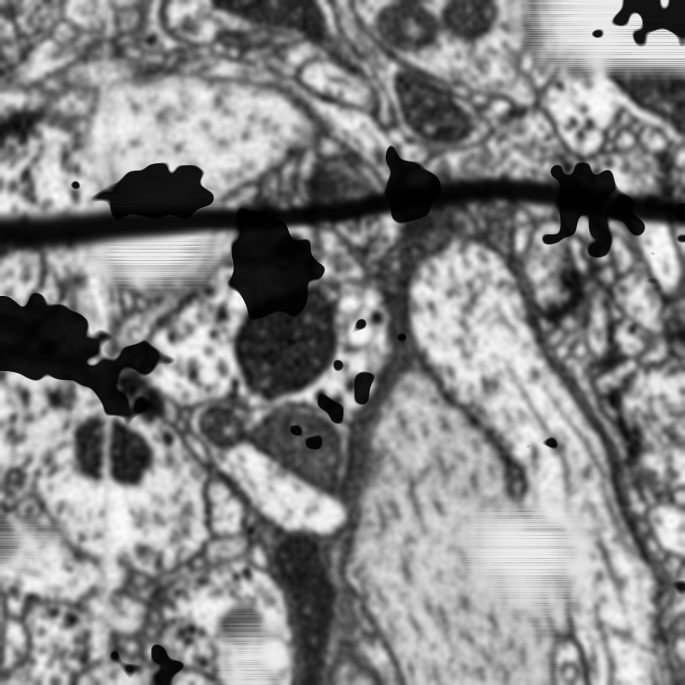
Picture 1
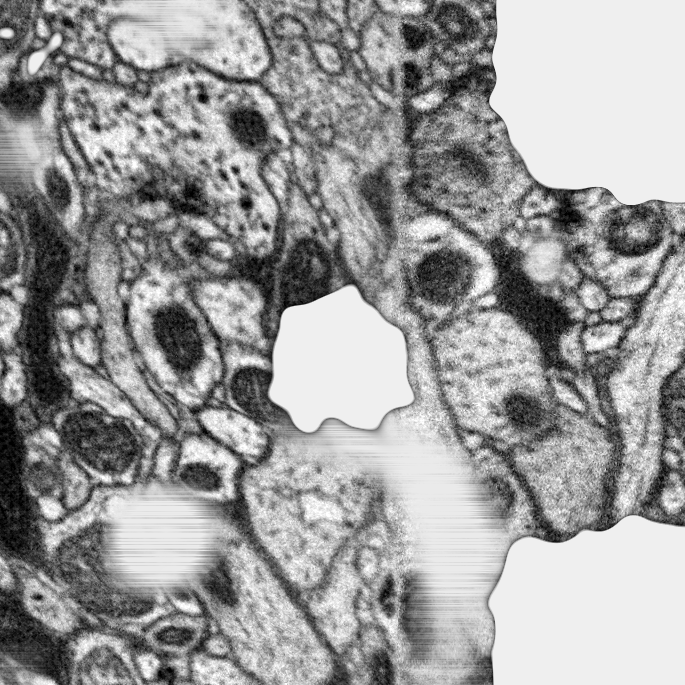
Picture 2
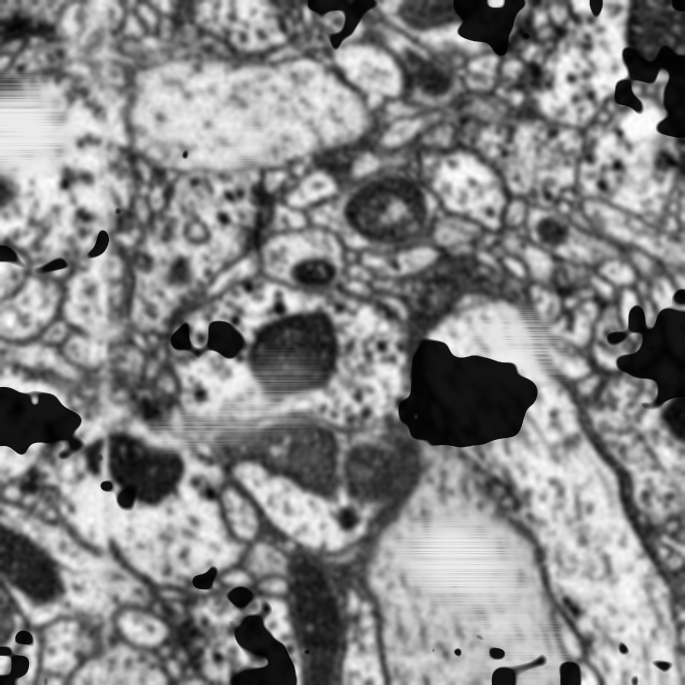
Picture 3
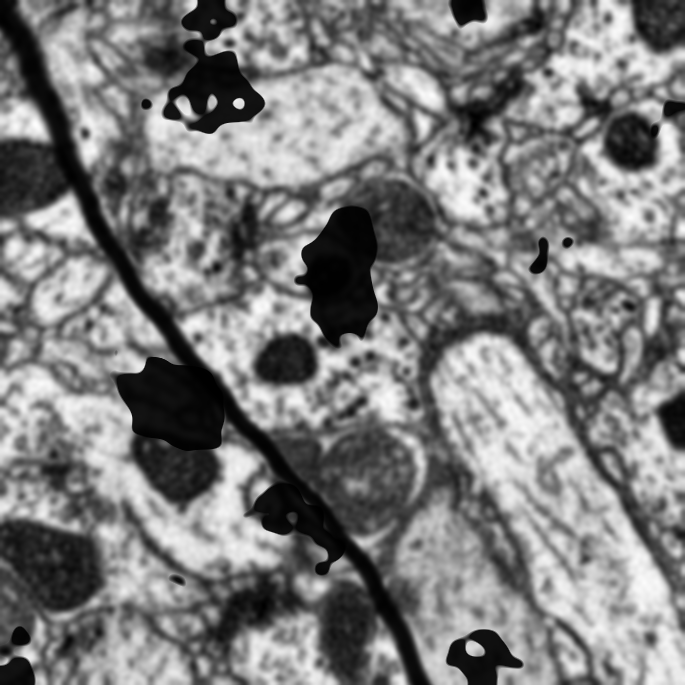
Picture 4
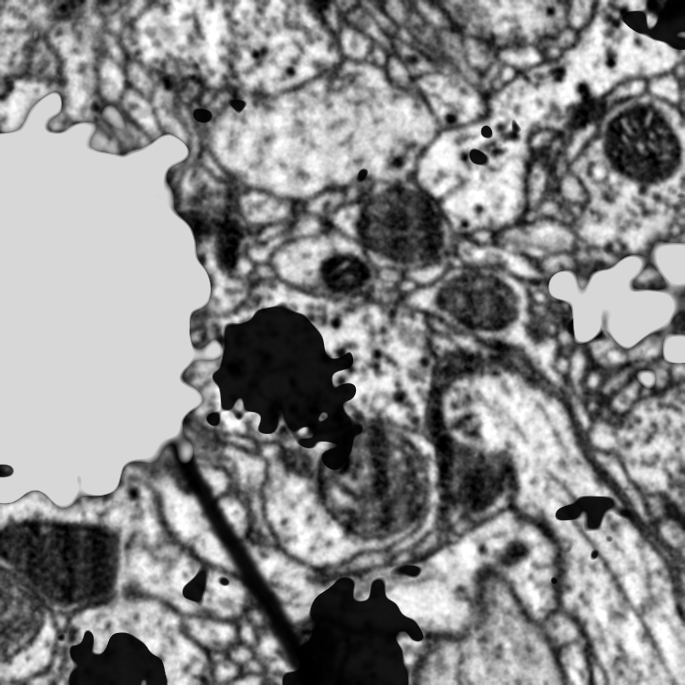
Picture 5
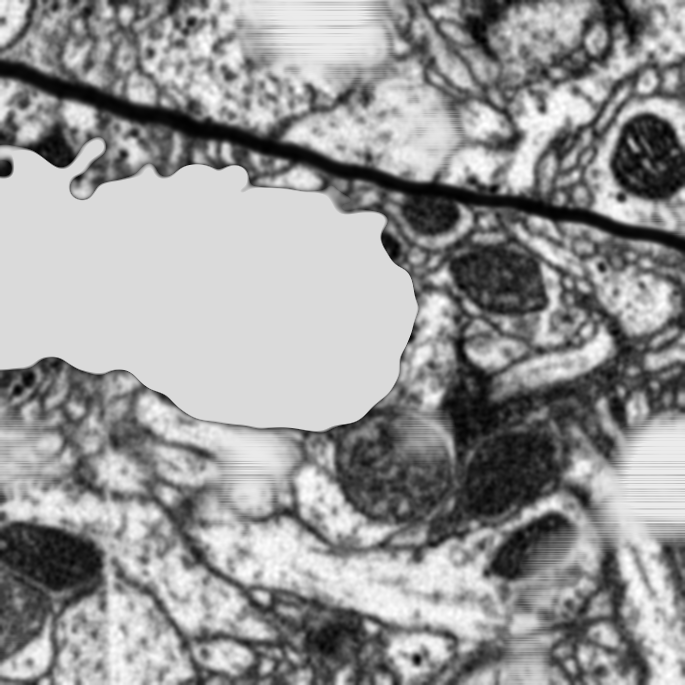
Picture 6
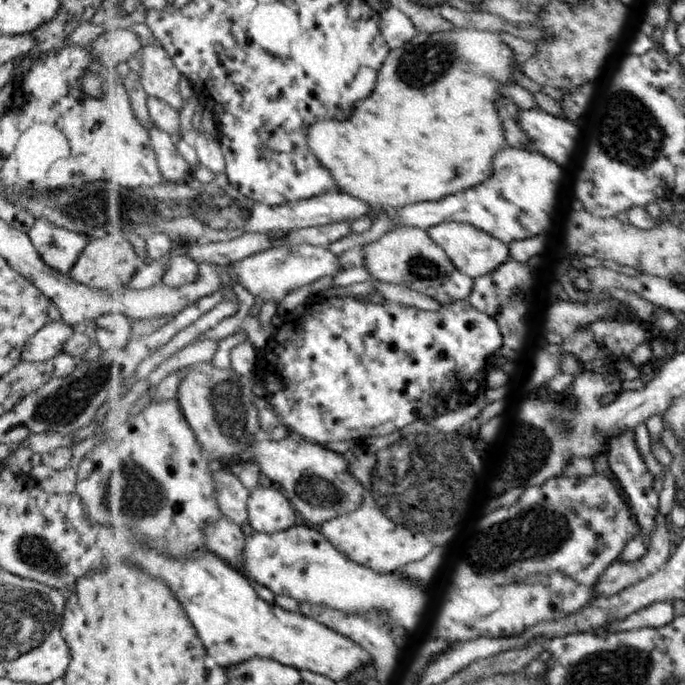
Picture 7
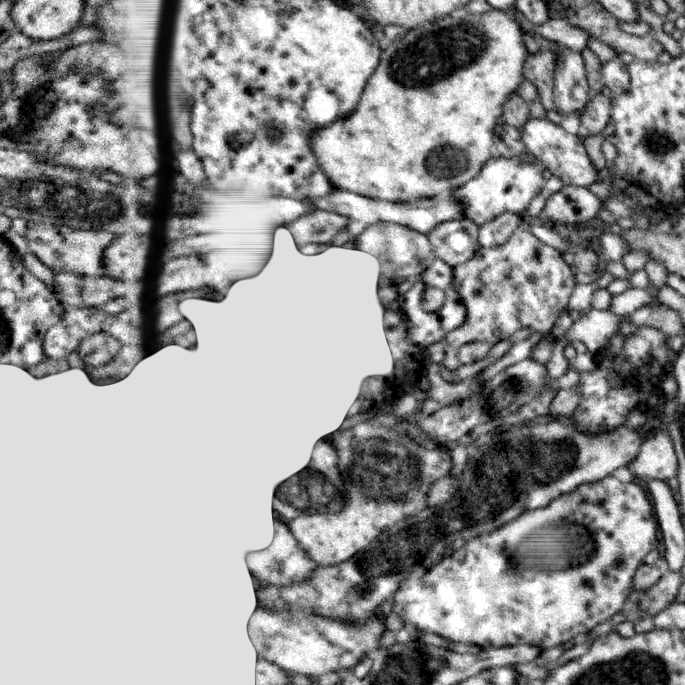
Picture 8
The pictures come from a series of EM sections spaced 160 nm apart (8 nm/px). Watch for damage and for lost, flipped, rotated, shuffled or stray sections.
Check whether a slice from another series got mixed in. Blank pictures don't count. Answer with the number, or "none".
2

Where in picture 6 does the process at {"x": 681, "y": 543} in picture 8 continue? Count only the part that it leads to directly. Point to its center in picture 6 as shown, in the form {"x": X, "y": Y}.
{"x": 638, "y": 408}

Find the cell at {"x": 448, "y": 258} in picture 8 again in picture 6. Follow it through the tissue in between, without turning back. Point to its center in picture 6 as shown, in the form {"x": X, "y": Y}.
{"x": 433, "y": 215}

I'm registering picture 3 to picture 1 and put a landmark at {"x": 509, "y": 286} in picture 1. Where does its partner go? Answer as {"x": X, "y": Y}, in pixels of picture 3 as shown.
{"x": 509, "y": 309}

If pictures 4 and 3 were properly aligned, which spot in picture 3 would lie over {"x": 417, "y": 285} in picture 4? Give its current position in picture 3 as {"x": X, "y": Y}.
{"x": 427, "y": 279}

